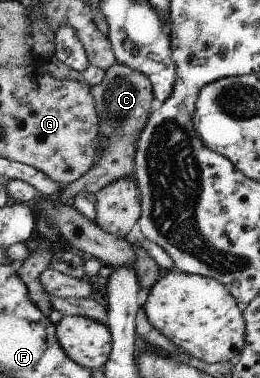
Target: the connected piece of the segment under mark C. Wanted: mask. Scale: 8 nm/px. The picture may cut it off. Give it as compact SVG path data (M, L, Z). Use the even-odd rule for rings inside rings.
M118 62L106 69L100 84L91 86L91 93L99 118L98 154L95 156L92 168L86 174L63 188L56 201L65 205L72 205L76 193L95 194L107 184L134 176L135 146L149 119L150 103L154 100L150 79L141 72Z

